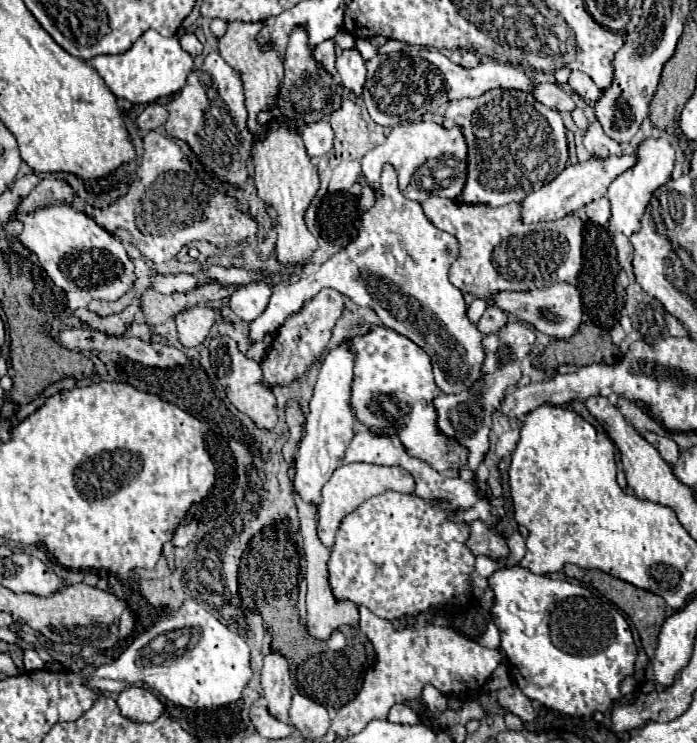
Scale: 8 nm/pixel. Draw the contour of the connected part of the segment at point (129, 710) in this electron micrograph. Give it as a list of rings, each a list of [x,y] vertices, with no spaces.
[[[136,686],[122,690],[116,704],[120,708],[120,714],[132,722],[154,722],[164,710],[160,700],[150,690]]]

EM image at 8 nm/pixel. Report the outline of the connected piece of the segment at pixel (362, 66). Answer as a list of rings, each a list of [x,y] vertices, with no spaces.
[[[356,48],[342,50],[342,54],[336,60],[336,68],[342,78],[342,86],[360,94],[366,80],[366,60],[360,56],[360,52]]]

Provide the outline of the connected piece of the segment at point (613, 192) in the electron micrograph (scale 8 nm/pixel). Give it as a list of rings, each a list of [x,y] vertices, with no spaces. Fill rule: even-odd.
[[[652,138],[642,142],[636,148],[636,154],[640,156],[638,164],[632,166],[630,170],[626,170],[624,174],[620,174],[610,186],[608,186],[608,200],[612,206],[612,214],[610,214],[610,230],[616,234],[624,234],[624,236],[632,236],[634,232],[640,230],[640,218],[654,194],[656,188],[660,188],[662,184],[668,182],[672,168],[674,168],[674,150],[670,146],[668,140],[664,138]]]

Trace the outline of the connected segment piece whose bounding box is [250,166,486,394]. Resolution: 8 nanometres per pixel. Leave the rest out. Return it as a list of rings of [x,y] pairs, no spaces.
[[[384,166],[382,176],[380,176],[380,192],[374,196],[374,206],[362,212],[358,236],[350,244],[346,244],[344,250],[330,256],[322,264],[322,268],[316,270],[314,274],[300,276],[298,282],[276,290],[272,294],[266,310],[250,324],[250,338],[252,338],[252,342],[258,342],[264,338],[266,332],[276,332],[278,326],[282,326],[290,314],[300,312],[300,308],[306,300],[314,298],[314,294],[318,294],[318,290],[328,286],[328,288],[334,288],[340,294],[348,296],[354,304],[374,310],[384,326],[388,326],[388,328],[396,330],[398,334],[416,342],[432,358],[434,378],[436,378],[438,386],[442,388],[442,392],[458,394],[458,392],[464,392],[466,388],[470,388],[482,376],[482,364],[486,358],[484,346],[482,346],[484,334],[478,330],[478,326],[474,322],[470,322],[470,318],[466,314],[466,302],[464,302],[462,292],[448,280],[448,270],[450,270],[452,262],[458,258],[460,246],[452,234],[438,230],[426,218],[420,202],[412,202],[412,200],[404,198],[404,194],[398,188],[396,176],[398,174],[392,166]]]

